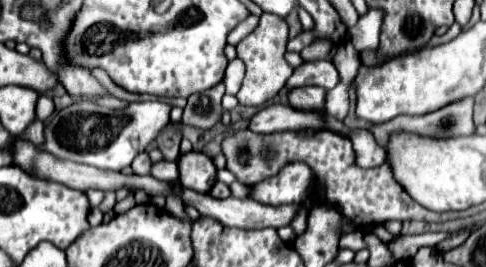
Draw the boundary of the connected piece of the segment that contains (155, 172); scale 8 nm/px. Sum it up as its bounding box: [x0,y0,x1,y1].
[151,162,179,182]

